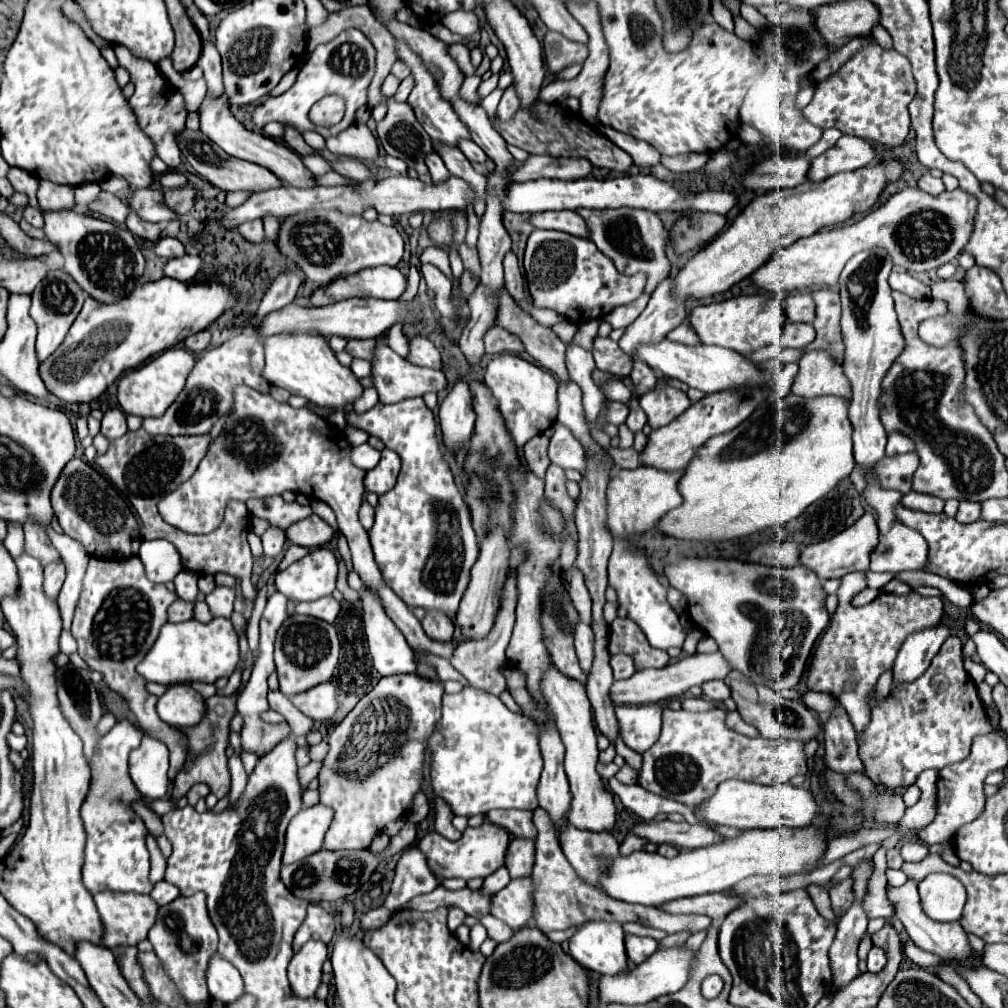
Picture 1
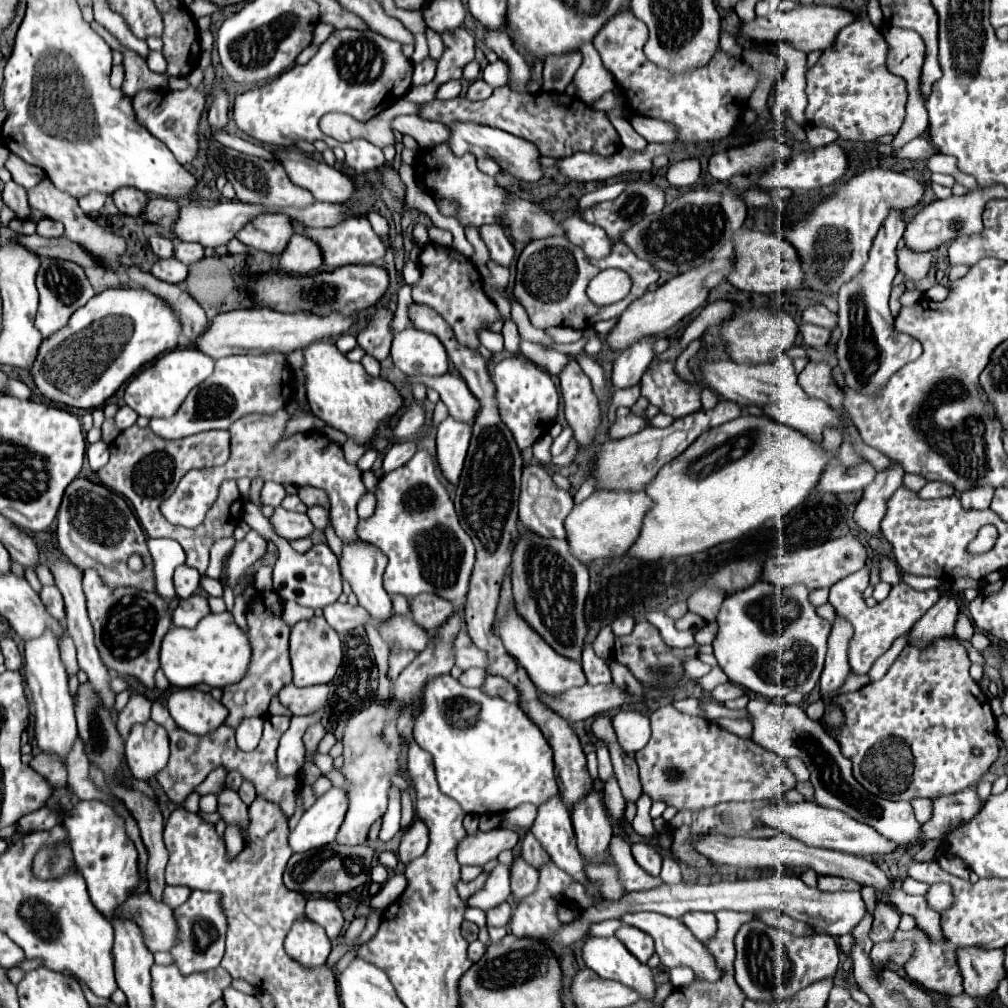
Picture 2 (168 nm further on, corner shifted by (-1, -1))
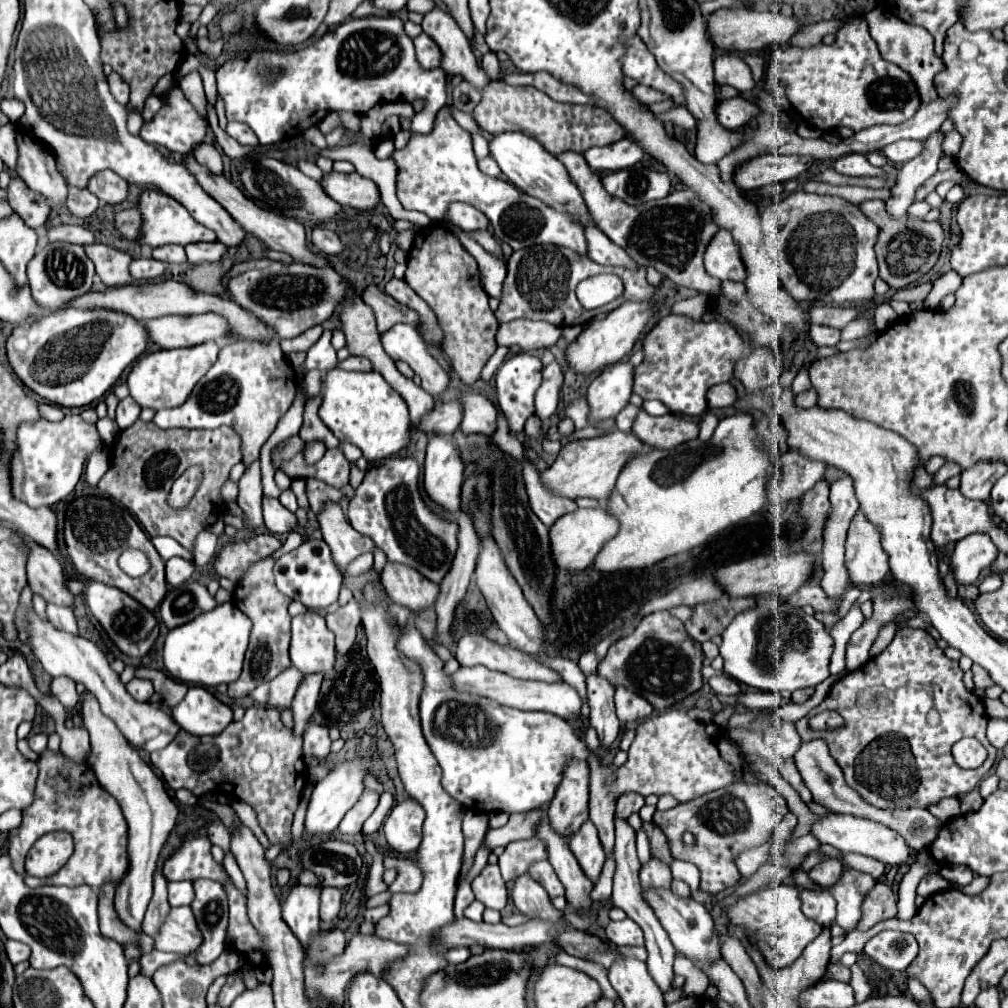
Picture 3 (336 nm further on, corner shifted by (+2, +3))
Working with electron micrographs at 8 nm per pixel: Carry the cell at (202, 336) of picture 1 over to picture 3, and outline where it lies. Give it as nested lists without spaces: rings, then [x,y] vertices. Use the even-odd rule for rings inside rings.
[[[105,244],[85,246],[85,252],[93,260],[97,274],[101,276],[105,286],[123,286],[133,282],[129,274],[129,262],[131,262],[129,254]]]

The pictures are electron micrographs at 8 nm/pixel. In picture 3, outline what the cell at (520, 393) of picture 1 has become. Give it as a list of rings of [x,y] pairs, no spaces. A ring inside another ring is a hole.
[[[521,352],[521,354],[515,354],[515,356],[509,356],[497,370],[495,374],[495,390],[497,390],[497,396],[499,396],[499,408],[501,412],[505,414],[507,422],[509,422],[509,428],[513,434],[519,434],[525,426],[525,420],[535,414],[535,406],[533,406],[533,398],[535,398],[535,392],[541,384],[541,360],[529,352]]]

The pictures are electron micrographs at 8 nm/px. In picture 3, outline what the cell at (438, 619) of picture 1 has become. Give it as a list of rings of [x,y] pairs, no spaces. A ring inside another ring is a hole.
[[[387,562],[381,572],[381,582],[395,604],[407,606],[411,612],[421,608],[429,608],[435,604],[439,586],[421,578],[417,570],[409,570],[409,566],[397,566],[395,562]]]

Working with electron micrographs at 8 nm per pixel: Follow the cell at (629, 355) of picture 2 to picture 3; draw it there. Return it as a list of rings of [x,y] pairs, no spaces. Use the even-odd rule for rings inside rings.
[[[627,360],[603,368],[587,388],[589,424],[601,424],[609,418],[615,418],[629,404],[631,386],[633,366]]]

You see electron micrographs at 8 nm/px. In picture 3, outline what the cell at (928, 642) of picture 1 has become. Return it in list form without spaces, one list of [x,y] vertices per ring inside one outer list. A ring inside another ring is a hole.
[[[969,534],[957,542],[949,564],[953,566],[957,584],[973,584],[979,572],[993,564],[997,548],[987,534]]]

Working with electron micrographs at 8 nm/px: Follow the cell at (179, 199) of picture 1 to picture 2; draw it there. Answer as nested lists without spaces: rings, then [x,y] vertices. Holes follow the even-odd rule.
[[[152,198],[144,210],[144,214],[140,216],[144,222],[152,222],[152,224],[158,224],[158,226],[164,226],[164,228],[172,228],[172,224],[176,222],[178,218],[178,202],[176,200],[170,200],[170,198]]]

